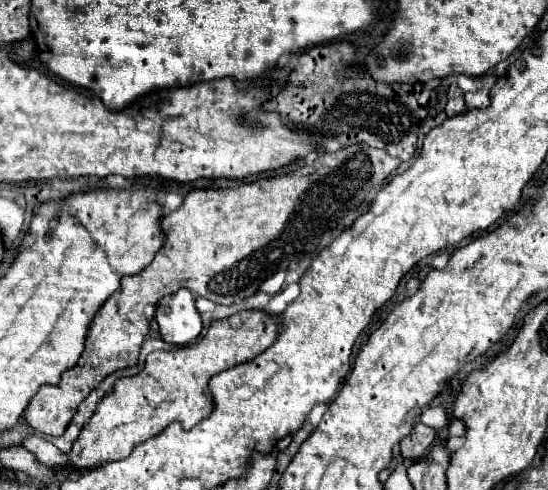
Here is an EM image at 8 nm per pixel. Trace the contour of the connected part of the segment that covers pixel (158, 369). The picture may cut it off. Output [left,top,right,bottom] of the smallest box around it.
[23,309,281,469]

